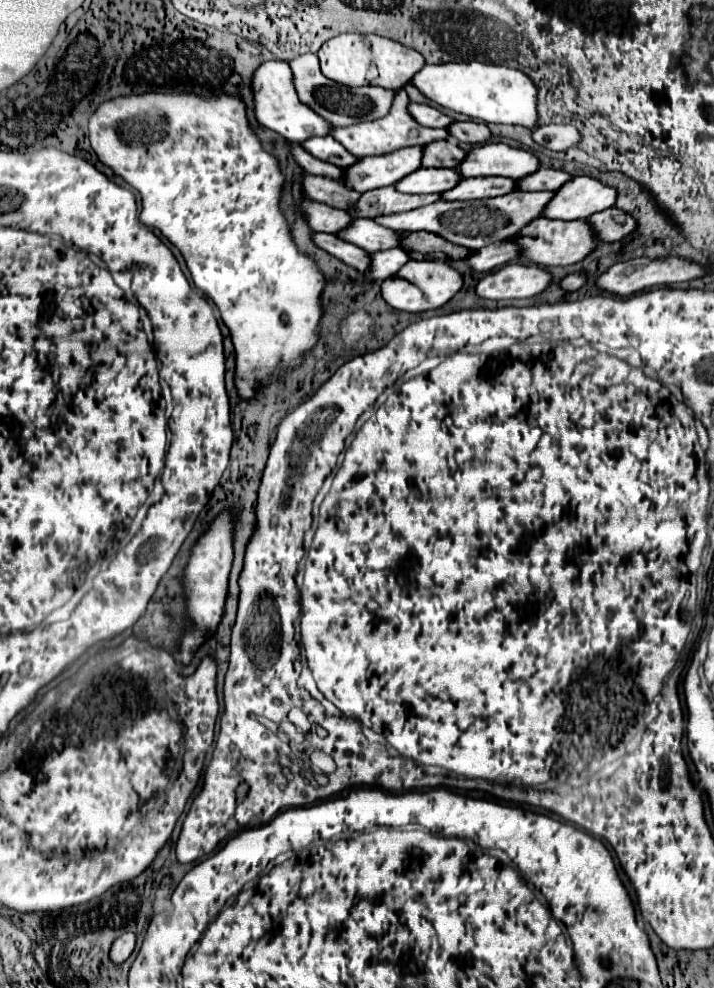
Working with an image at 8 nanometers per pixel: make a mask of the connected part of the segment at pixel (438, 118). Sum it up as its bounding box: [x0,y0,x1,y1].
[409,103,453,129]

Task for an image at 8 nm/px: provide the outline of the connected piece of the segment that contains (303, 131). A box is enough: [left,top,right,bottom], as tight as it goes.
[253,61,333,143]

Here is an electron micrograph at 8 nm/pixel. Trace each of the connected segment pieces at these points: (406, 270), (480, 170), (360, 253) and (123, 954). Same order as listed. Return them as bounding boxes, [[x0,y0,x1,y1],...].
[[381,261,463,313],[459,143,541,179],[313,233,371,273],[111,933,137,963]]

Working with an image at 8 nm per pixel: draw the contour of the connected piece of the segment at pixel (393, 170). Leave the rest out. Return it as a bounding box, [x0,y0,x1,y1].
[345,147,423,193]

